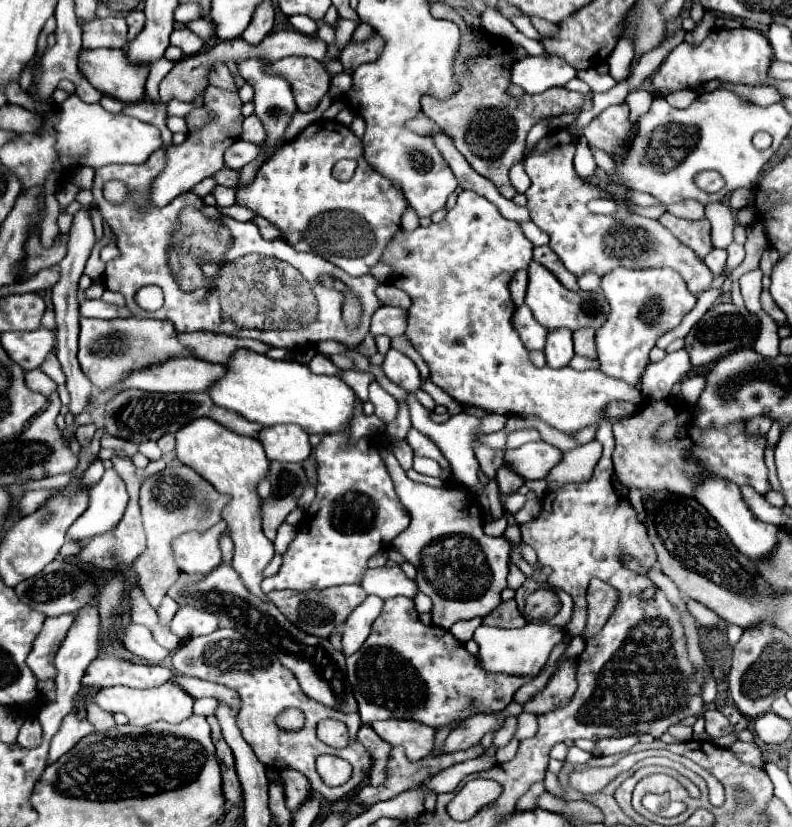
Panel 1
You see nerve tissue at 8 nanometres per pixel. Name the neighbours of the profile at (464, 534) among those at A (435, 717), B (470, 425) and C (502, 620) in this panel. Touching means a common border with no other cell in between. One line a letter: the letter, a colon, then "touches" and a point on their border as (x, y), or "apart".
A: touches (439, 626)
B: touches (464, 486)
C: touches (492, 611)

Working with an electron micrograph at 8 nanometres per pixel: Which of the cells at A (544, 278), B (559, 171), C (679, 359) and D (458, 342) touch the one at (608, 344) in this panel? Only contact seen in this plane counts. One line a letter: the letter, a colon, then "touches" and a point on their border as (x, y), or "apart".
A: touches (609, 308)
B: touches (653, 268)
C: touches (643, 370)
D: touches (615, 378)

